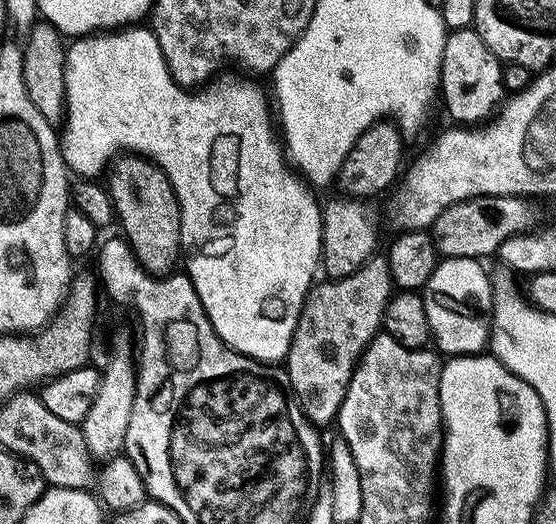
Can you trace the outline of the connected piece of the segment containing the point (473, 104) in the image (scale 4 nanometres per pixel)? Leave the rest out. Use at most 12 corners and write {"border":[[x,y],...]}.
{"border":[[474,27],[448,31],[441,104],[459,126],[490,121],[503,64]]}

